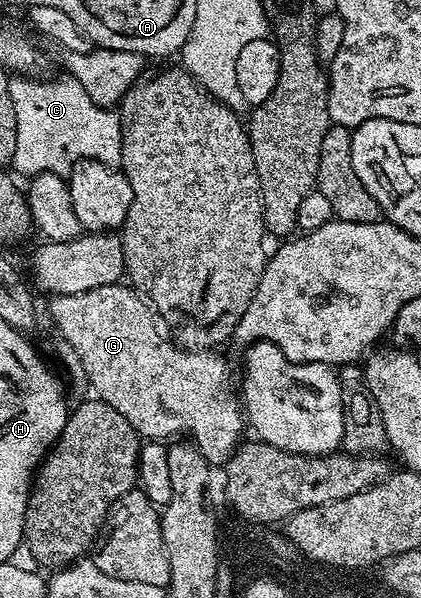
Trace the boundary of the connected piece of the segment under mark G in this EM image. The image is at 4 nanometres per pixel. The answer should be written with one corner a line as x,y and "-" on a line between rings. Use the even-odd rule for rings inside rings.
127,284
61,294
52,297
50,302
51,318
59,329
58,333
69,340
73,352
77,352
81,360
82,377
87,378
88,384
99,393
96,394
98,401
109,404
109,408
117,408
117,412
133,424
140,439
171,440
176,436
186,436
212,464
226,463
235,453
244,437
245,414
236,391
235,394
231,391
231,374
227,371
226,360
215,354
219,352
211,348
185,350
168,335
167,339
159,331
160,323
147,299

